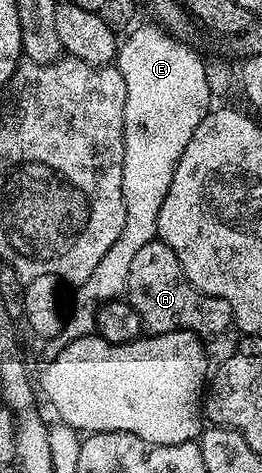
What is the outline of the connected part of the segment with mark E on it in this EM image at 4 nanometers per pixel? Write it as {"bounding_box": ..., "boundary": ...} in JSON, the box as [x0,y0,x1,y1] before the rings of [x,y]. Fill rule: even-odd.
{"bounding_box":[53,28,212,349],"boundary":[[[138,28],[123,39],[118,46],[116,67],[124,78],[124,162],[122,163],[122,197],[124,198],[124,230],[120,230],[120,238],[112,242],[108,254],[100,258],[96,270],[84,281],[77,285],[74,296],[74,313],[69,313],[63,323],[61,332],[53,337],[55,349],[62,349],[74,339],[91,335],[96,328],[98,307],[107,304],[109,300],[117,300],[126,292],[126,283],[132,270],[132,258],[137,252],[155,240],[158,234],[158,215],[160,206],[164,206],[164,194],[168,194],[168,186],[172,186],[172,174],[178,165],[180,154],[184,154],[184,146],[192,138],[196,126],[211,111],[210,96],[212,89],[208,86],[205,59],[201,60],[192,49],[178,40],[173,40],[166,32],[158,28]]]}

